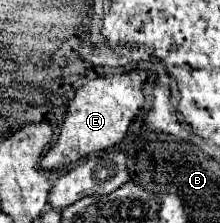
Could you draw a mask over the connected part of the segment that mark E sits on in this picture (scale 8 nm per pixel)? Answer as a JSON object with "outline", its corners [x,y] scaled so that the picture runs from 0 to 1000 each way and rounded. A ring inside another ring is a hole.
{"outline":[[[591,318],[555,336],[455,345],[373,381],[309,471],[264,632],[209,677],[209,695],[182,722],[182,749],[209,767],[282,758],[291,740],[300,749],[336,740],[391,695],[500,668],[527,641],[545,641],[582,587],[582,561],[600,552],[600,534],[636,507],[655,471],[645,390],[664,345],[673,345],[664,318]]]}

